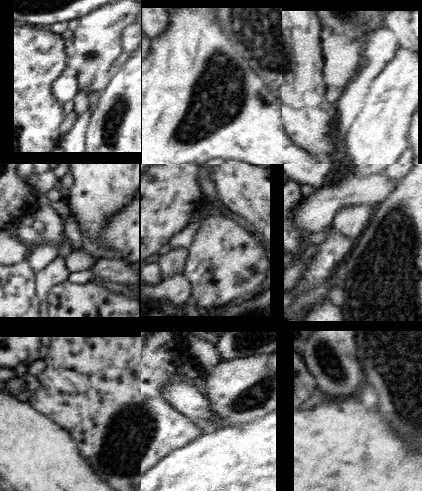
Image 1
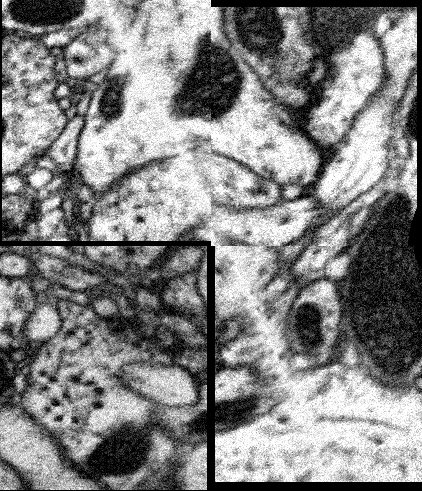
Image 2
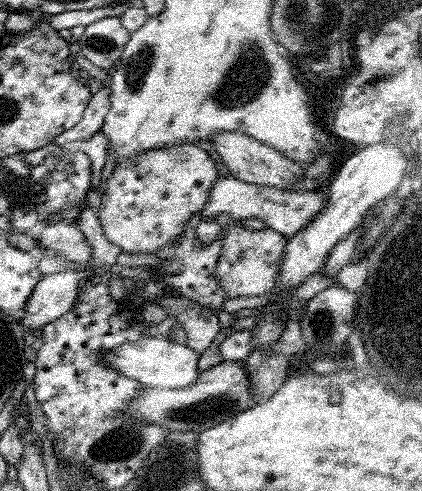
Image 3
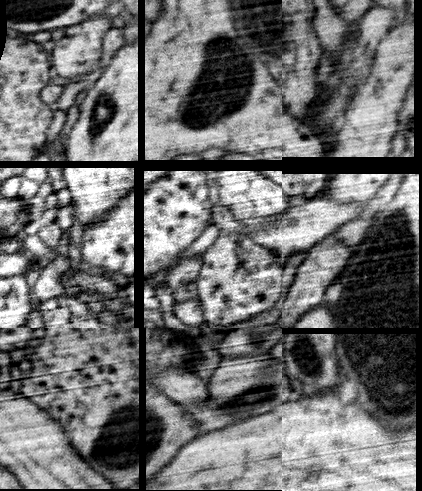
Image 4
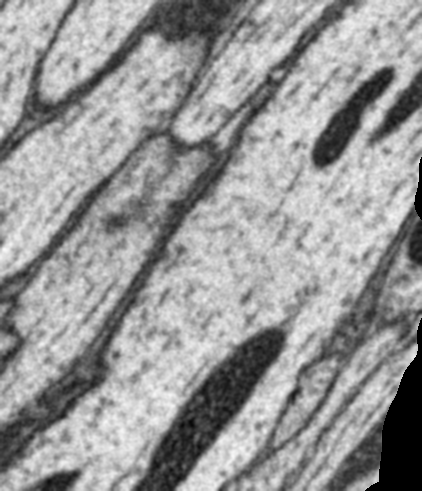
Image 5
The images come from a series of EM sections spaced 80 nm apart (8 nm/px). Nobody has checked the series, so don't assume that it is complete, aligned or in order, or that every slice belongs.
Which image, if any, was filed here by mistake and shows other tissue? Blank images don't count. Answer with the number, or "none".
5

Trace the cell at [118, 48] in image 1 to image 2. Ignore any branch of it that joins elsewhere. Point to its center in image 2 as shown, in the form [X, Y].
[88, 57]

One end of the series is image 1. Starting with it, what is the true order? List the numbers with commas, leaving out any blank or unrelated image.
1, 4, 2, 3

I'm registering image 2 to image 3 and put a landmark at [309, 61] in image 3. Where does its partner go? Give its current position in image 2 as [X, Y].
[275, 67]

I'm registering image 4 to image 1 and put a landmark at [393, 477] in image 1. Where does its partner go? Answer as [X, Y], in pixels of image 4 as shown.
[374, 480]

